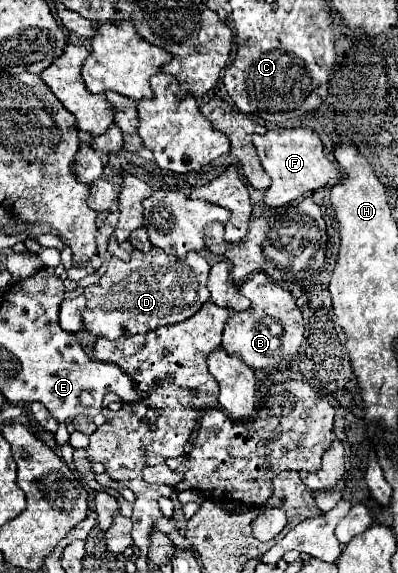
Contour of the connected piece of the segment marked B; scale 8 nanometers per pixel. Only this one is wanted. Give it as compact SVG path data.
M264 273L250 275L240 285L240 293L250 299L252 307L250 311L242 311L228 317L222 337L224 351L240 357L248 365L274 367L280 361L280 369L282 369L282 357L298 355L298 345L302 345L302 337L304 337L302 311L298 309L294 297L288 291L284 291L280 285L272 283Z

